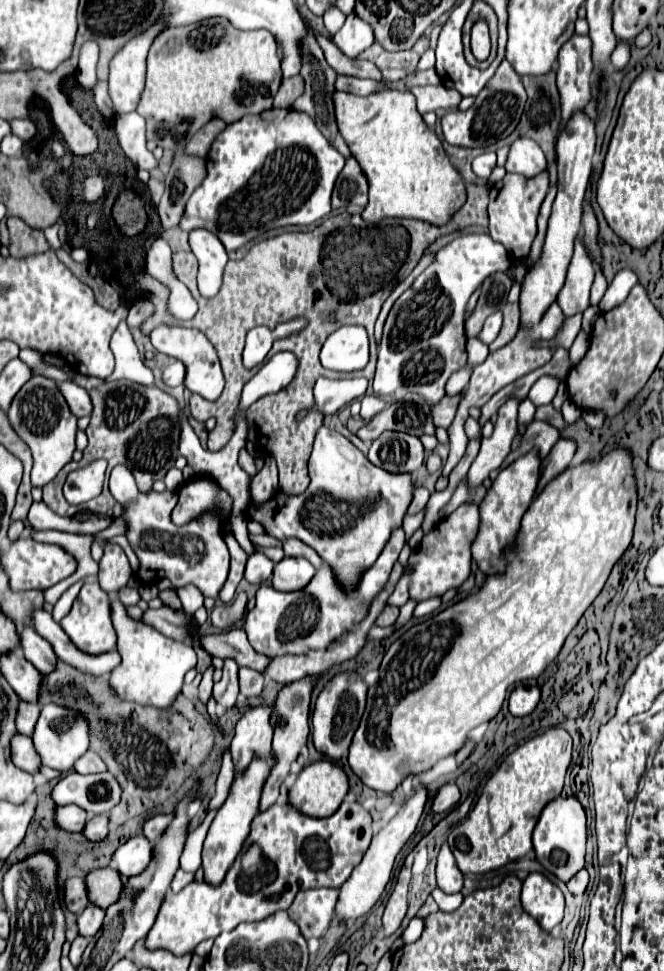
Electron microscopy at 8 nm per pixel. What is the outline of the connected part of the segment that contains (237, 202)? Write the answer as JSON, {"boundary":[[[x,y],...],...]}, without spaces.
{"boundary":[[[272,108],[258,116],[244,116],[238,122],[226,126],[224,132],[212,144],[206,158],[208,176],[196,188],[186,204],[180,226],[184,230],[206,228],[212,230],[228,252],[242,248],[246,242],[272,228],[290,224],[308,226],[330,214],[330,196],[340,170],[344,168],[344,156],[320,134],[314,120],[292,108]]]}

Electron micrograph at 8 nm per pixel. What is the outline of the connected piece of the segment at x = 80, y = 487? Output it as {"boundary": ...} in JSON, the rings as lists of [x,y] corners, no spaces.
{"boundary":[[[96,460],[80,470],[70,472],[64,484],[64,498],[72,504],[82,504],[96,498],[102,492],[104,470],[106,470],[106,462]]]}

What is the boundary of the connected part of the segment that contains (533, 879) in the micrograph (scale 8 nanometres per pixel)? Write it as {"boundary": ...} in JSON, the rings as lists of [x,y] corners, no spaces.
{"boundary":[[[532,872],[522,886],[522,906],[546,932],[550,932],[562,922],[564,896],[544,874]]]}

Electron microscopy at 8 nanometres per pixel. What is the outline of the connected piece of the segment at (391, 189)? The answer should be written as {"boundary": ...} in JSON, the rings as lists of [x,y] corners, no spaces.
{"boundary":[[[382,90],[370,96],[336,92],[334,104],[338,130],[370,184],[370,200],[362,218],[378,222],[396,216],[432,222],[434,226],[448,224],[466,202],[466,186],[450,164],[440,138],[418,114],[414,94],[400,90]]]}

